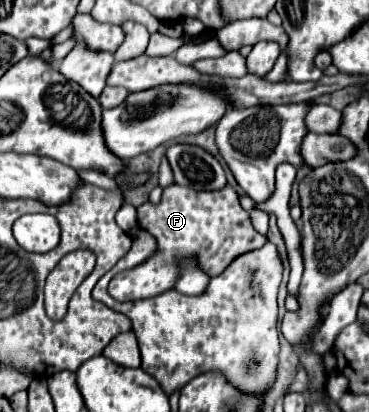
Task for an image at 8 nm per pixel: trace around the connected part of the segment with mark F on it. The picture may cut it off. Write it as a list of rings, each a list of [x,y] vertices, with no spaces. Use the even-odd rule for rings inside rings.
[[[170,185],[162,193],[160,203],[146,201],[138,209],[138,225],[156,239],[156,253],[144,263],[118,273],[110,285],[108,293],[116,301],[138,301],[176,287],[180,277],[180,261],[194,257],[198,267],[208,275],[220,275],[236,257],[260,249],[266,237],[260,235],[250,221],[250,215],[240,207],[238,193],[226,185],[218,191],[194,191],[182,185]]]

